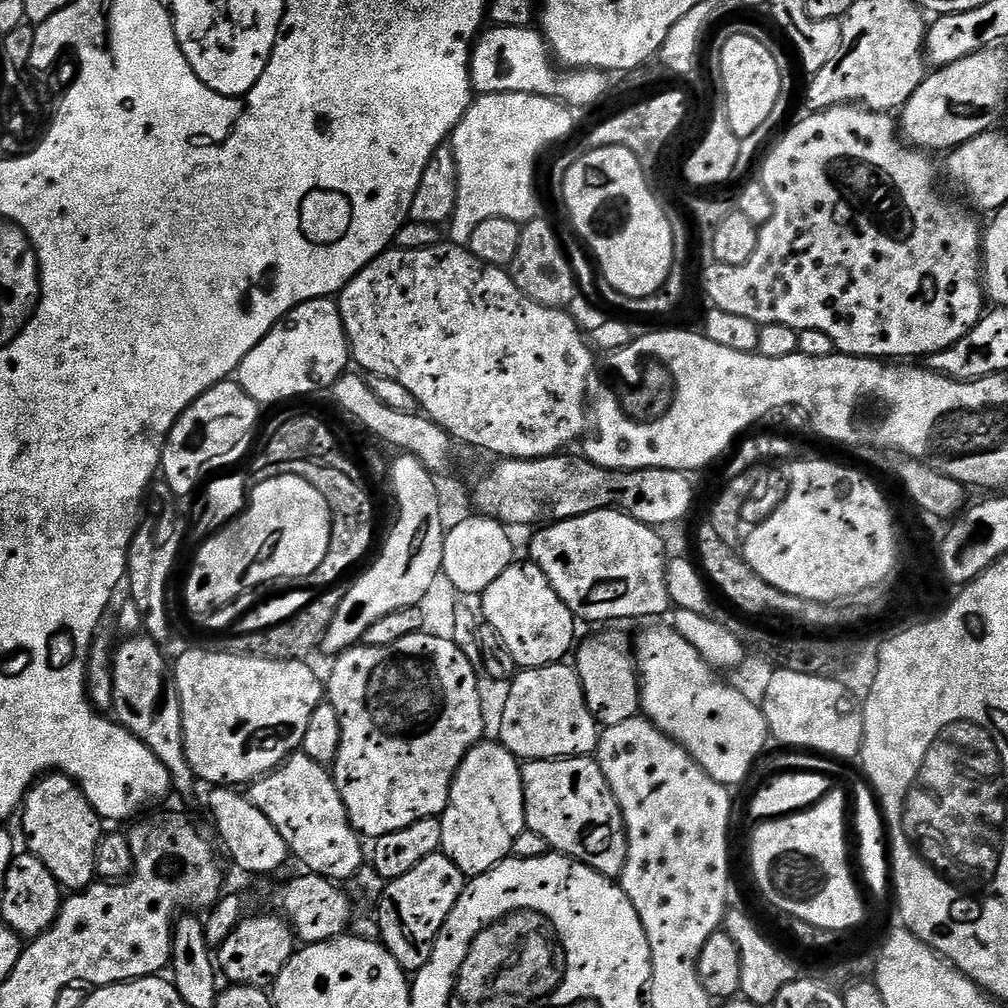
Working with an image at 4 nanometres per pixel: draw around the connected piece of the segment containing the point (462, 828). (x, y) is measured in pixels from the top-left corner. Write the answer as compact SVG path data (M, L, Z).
M481 742L475 744L466 754L466 758L458 766L456 777L450 790L450 798L443 816L439 817L442 826L442 842L440 847L444 855L451 858L454 866L464 872L465 877L486 874L498 862L512 856L514 838L525 830L524 823L524 783L522 782L521 761L510 754L499 742Z

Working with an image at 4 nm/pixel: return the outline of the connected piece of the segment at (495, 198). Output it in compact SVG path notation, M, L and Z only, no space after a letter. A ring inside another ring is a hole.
M486 94L485 96L477 95L472 101L472 105L466 110L466 114L462 118L462 122L458 122L458 126L453 130L450 137L450 147L454 150L454 158L458 166L458 198L454 206L454 214L450 223L447 225L446 232L450 235L451 243L457 246L467 246L470 242L470 234L474 234L474 230L480 223L486 222L486 218L510 218L510 222L521 226L530 220L537 219L540 208L540 200L536 197L536 159L540 156L543 148L548 148L551 144L556 144L559 140L564 140L572 132L572 115L573 109L569 105L560 103L559 100L551 100L545 96L538 94Z

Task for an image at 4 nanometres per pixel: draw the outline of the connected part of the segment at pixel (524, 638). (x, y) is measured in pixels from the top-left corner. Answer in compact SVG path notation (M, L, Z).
M513 562L479 597L478 603L485 625L498 630L498 638L506 642L510 658L514 658L517 669L541 668L561 663L564 656L573 651L578 621L572 611L558 598L554 586L542 574L537 564Z

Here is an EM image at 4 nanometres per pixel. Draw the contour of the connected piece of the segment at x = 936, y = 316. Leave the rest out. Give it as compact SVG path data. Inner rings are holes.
M839 104L833 108L827 108L824 112L812 112L808 114L805 120L798 121L769 150L768 157L765 158L764 165L761 166L760 173L758 173L760 183L766 186L766 194L770 194L770 202L774 202L774 214L770 218L770 222L759 225L760 237L758 238L758 246L755 248L754 254L750 254L750 258L745 264L709 263L709 268L704 272L704 292L708 295L709 300L707 303L718 310L726 310L726 314L739 314L741 318L750 318L750 322L761 326L765 324L781 324L782 326L790 326L795 332L799 333L805 332L806 330L822 330L822 334L827 334L830 337L830 342L834 342L836 352L846 356L870 356L873 358L912 358L908 356L921 356L921 358L927 358L935 352L941 352L950 346L954 346L980 321L981 316L986 311L986 293L982 279L982 224L976 221L978 219L977 213L967 203L961 202L959 199L957 199L958 201L947 200L940 193L940 188L936 185L936 168L932 165L932 160L933 157L931 155L925 154L921 149L912 147L911 144L902 139L898 131L897 121L889 113L871 112L866 107L854 104ZM884 236L912 236L912 238L906 244L896 244L896 242L886 242Z

